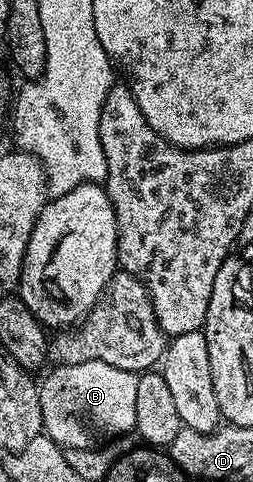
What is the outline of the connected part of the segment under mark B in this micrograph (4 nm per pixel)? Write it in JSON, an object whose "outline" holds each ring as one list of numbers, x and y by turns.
{"outline":[[105,361,55,366,39,384,44,433,62,448,90,450,101,440,131,432,136,424,135,401,138,375]]}

